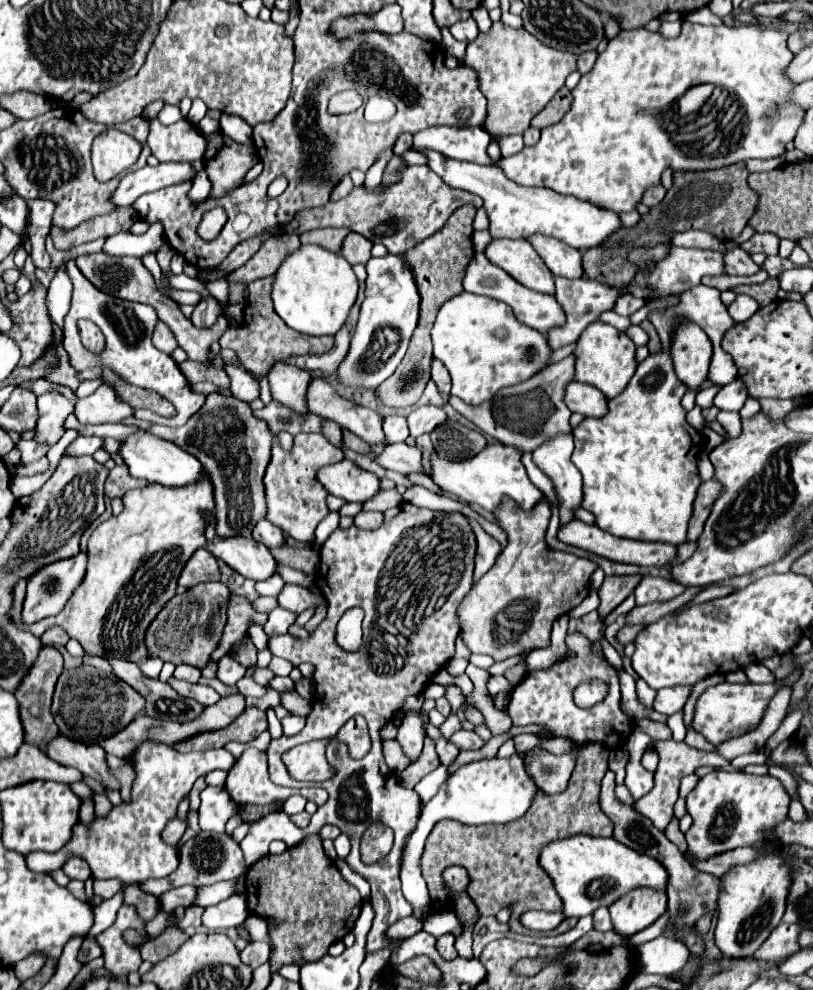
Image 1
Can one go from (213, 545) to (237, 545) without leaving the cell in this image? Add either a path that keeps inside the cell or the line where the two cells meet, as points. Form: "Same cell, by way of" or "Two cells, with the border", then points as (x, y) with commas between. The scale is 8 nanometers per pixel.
Same cell, by way of (225, 546)

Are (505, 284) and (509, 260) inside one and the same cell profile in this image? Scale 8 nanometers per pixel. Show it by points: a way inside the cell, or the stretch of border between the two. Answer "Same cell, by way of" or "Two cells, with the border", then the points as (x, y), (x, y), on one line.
Two cells, with the border (484, 253), (492, 264), (505, 270), (514, 280), (523, 284), (526, 288), (541, 292), (542, 294), (554, 295)

